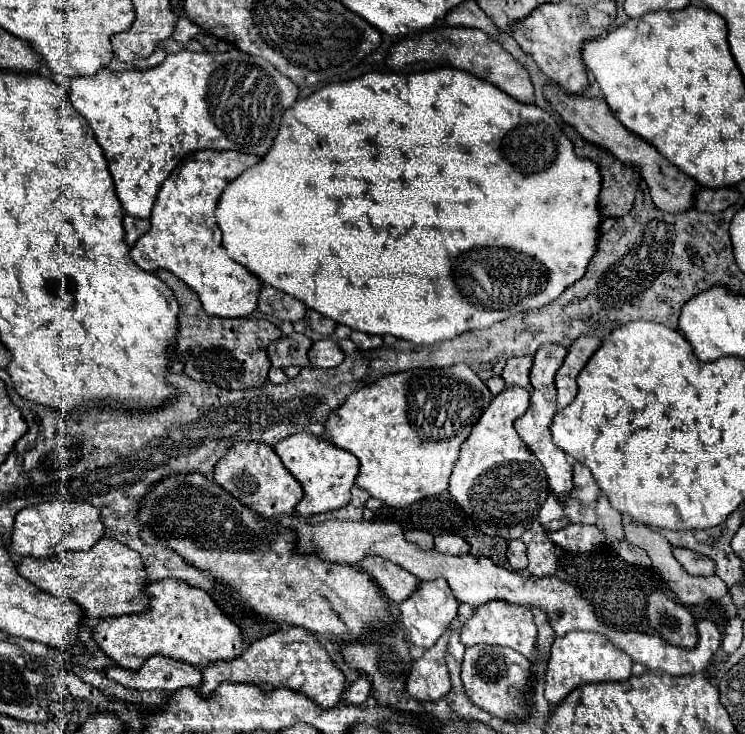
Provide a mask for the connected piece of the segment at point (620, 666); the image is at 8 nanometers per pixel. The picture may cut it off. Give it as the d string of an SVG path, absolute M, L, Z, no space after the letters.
M570 631L564 637L556 637L550 649L548 669L546 669L546 691L544 697L550 705L558 705L564 697L580 685L600 683L600 681L626 681L630 677L632 659L610 645L602 635L588 631Z

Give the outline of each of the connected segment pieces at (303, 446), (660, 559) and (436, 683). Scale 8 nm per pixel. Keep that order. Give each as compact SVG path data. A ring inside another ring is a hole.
M296 433L274 445L274 451L282 459L284 467L290 471L290 475L300 481L304 489L302 501L296 505L296 511L302 517L310 517L316 513L326 513L334 509L342 509L350 503L350 489L358 475L358 459L344 451L336 449L332 443L322 441L308 433Z
M624 523L624 533L626 533L626 539L628 539L630 543L634 543L634 545L638 545L638 547L644 547L644 551L648 551L648 555L650 555L650 559L652 559L652 569L665 583L668 583L668 587L676 593L676 597L680 599L682 605L686 605L686 607L696 607L696 605L700 605L700 603L704 603L704 601L708 601L708 599L710 599L710 601L716 601L716 599L720 599L722 595L728 593L728 587L724 585L724 581L722 581L720 577L716 577L716 575L710 575L710 577L692 577L692 575L688 575L688 573L680 567L680 563L672 557L672 545L670 545L660 533L652 531L650 527L646 527L646 525L636 525L636 523Z
M451 625L432 649L428 649L420 659L412 663L412 669L406 677L406 693L416 701L438 701L450 691L450 677L444 655L454 630L455 627Z

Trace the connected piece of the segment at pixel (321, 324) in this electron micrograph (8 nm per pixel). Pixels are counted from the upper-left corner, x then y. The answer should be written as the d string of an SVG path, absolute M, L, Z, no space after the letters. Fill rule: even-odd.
M308 309L306 311L306 323L316 331L316 333L320 333L320 335L326 335L326 337L330 337L332 333L334 333L334 327L336 327L336 321L332 321L332 319L328 319L328 317L324 317L324 315L320 315L318 311L312 311L312 309Z

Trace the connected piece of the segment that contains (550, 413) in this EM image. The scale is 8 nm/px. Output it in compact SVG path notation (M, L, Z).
M540 345L540 349L534 355L532 371L530 371L530 383L532 383L532 399L530 409L514 423L520 439L532 449L532 453L540 459L540 463L546 469L550 489L556 497L566 497L572 491L572 465L566 461L566 453L552 441L550 425L556 411L556 387L554 387L554 375L564 363L566 347L564 345Z

